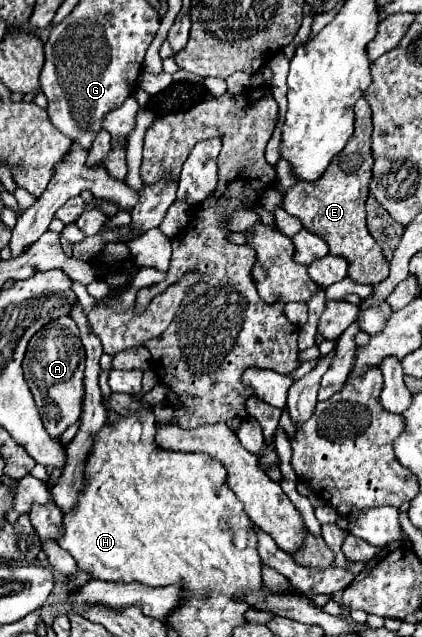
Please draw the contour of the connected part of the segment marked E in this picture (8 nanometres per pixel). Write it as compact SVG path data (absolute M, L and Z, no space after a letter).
M365 98L359 100L355 108L355 132L349 144L333 158L325 176L317 184L293 184L287 188L283 198L283 208L297 216L305 230L321 236L329 244L329 254L349 260L349 278L357 284L377 284L389 276L389 262L385 260L381 248L371 238L365 224L365 200L369 196L369 182L373 178L373 152L369 148L373 124L371 112Z

